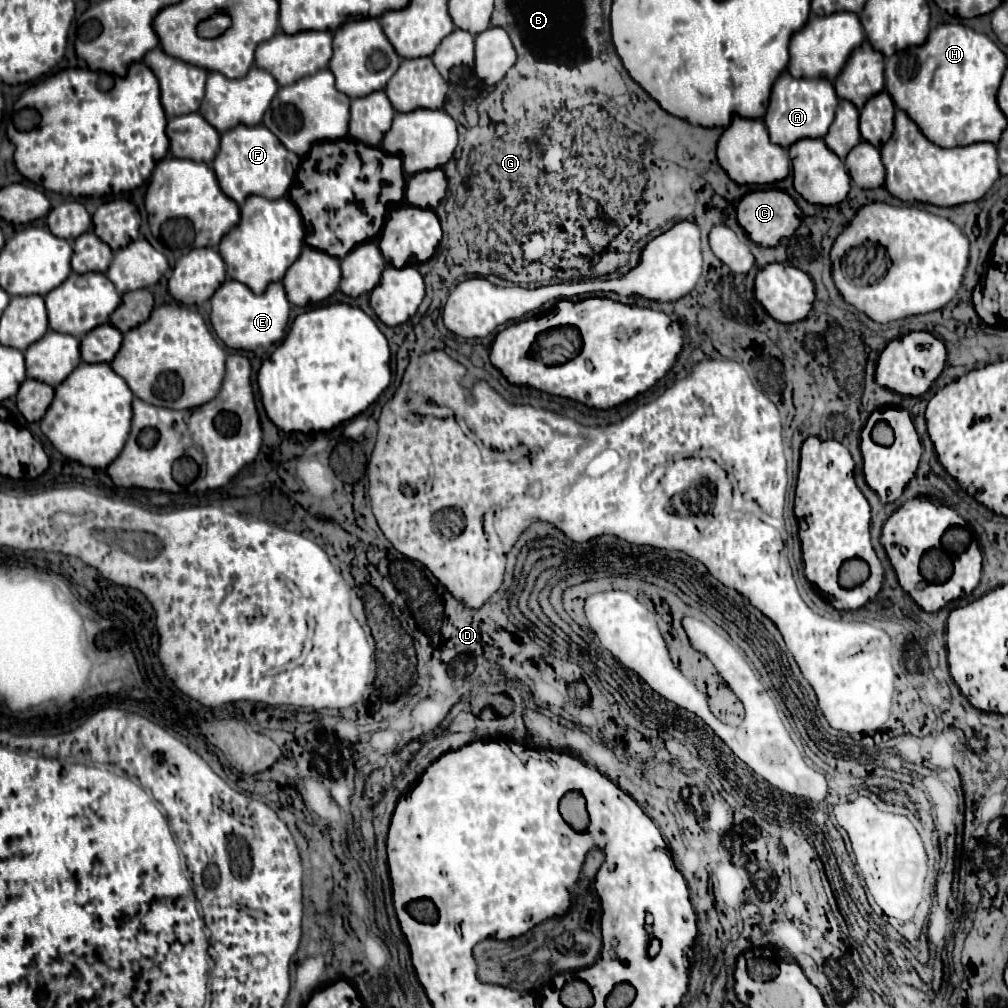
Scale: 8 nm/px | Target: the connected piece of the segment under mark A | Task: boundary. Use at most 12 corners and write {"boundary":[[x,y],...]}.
{"boundary":[[783,72],[763,118],[771,142],[823,138],[837,108],[829,80]]}

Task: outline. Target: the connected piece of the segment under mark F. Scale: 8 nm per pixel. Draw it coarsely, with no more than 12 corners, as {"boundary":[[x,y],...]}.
{"boundary":[[259,126],[221,134],[219,188],[283,198],[299,156]]}

